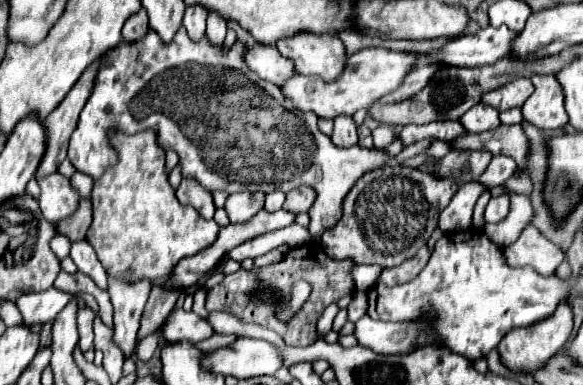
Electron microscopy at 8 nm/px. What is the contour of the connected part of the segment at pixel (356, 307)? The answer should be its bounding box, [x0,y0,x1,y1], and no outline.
[348,290,368,322]

